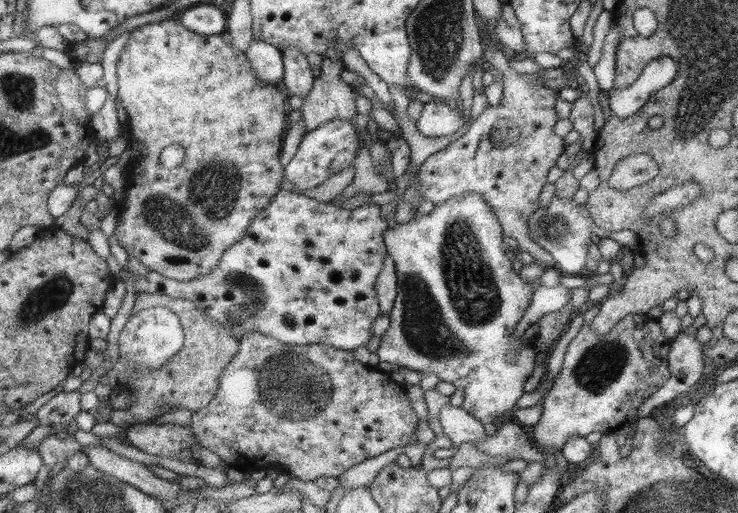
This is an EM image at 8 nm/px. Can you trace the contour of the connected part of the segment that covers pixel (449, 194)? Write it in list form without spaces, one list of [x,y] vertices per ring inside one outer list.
[[[485,45],[485,49],[483,51],[482,56],[484,60],[489,62],[493,68],[496,68],[502,73],[502,96],[501,100],[499,100],[499,104],[493,104],[491,106],[487,105],[475,118],[475,120],[469,125],[468,130],[462,134],[459,138],[453,140],[453,142],[449,142],[445,148],[438,150],[437,152],[433,152],[431,156],[428,156],[419,166],[418,166],[418,174],[417,174],[417,200],[421,198],[421,200],[429,200],[429,202],[433,202],[434,205],[443,204],[445,200],[449,200],[453,198],[453,196],[465,196],[467,192],[477,192],[483,196],[483,200],[487,202],[489,206],[491,206],[491,211],[494,213],[494,216],[497,218],[499,222],[502,233],[509,238],[513,238],[513,240],[517,240],[518,248],[529,253],[533,258],[538,260],[538,264],[541,266],[546,265],[547,268],[554,266],[555,262],[552,259],[552,256],[549,253],[543,251],[531,237],[529,237],[529,233],[527,233],[527,220],[529,216],[535,211],[535,208],[538,206],[537,197],[539,196],[539,192],[541,192],[541,187],[545,184],[545,179],[547,178],[547,172],[549,172],[549,168],[551,166],[555,166],[555,161],[557,157],[564,151],[567,146],[566,143],[563,142],[563,139],[560,136],[555,136],[553,134],[553,125],[555,125],[555,121],[557,120],[557,115],[555,114],[555,110],[553,110],[556,97],[558,92],[555,92],[553,89],[549,89],[544,87],[541,82],[542,78],[545,79],[544,76],[539,75],[537,73],[533,74],[518,74],[513,67],[509,67],[509,61],[505,59],[505,56],[501,53],[500,49],[489,47]]]

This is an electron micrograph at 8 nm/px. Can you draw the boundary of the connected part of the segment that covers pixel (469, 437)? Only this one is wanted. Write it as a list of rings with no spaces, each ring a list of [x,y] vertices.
[[[445,403],[438,417],[442,432],[449,438],[451,446],[457,448],[461,442],[479,443],[485,439],[483,424],[460,406]]]

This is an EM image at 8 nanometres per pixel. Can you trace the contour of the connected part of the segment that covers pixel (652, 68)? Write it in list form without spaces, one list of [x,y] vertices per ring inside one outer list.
[[[668,56],[654,58],[641,69],[639,77],[627,88],[611,88],[611,94],[608,95],[611,114],[619,118],[633,115],[654,92],[673,80],[677,67],[675,60]]]

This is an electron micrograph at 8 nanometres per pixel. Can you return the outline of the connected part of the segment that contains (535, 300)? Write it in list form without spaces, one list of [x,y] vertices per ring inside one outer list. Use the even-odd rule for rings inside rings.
[[[555,286],[554,288],[536,288],[532,292],[533,297],[528,302],[527,308],[523,311],[523,315],[519,319],[517,326],[515,326],[515,338],[524,339],[527,332],[541,318],[545,313],[555,312],[559,308],[563,308],[567,302],[570,302],[569,295],[573,288]]]

